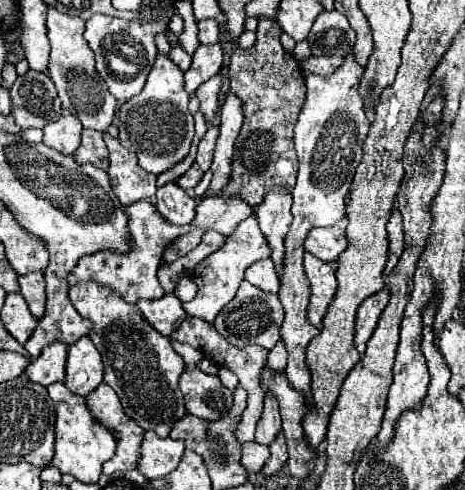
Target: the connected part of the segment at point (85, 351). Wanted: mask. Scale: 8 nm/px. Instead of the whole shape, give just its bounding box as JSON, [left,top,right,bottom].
[64,336,104,396]

